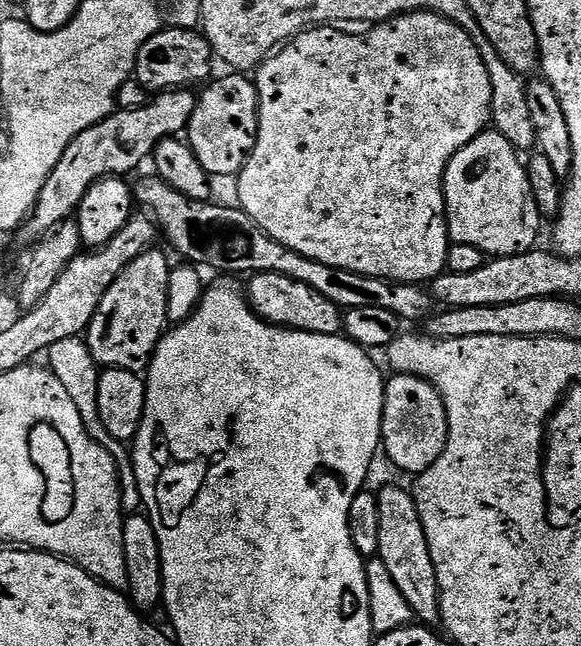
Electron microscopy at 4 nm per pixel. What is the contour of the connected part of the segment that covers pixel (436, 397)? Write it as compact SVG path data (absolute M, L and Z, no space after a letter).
M393 375L384 386L384 421L380 438L382 441L383 455L388 455L388 460L396 468L401 468L404 472L419 474L425 472L446 450L446 438L448 437L448 419L442 398L430 382L426 382L417 376Z

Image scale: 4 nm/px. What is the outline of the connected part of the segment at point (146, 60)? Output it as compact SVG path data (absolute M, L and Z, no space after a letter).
M165 26L146 41L142 50L138 50L134 79L149 94L192 90L197 87L195 84L203 85L213 79L212 64L214 65L214 53L204 35L191 28Z

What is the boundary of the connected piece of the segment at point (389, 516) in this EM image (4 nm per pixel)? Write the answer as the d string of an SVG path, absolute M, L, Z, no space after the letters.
M396 486L379 489L378 502L378 546L377 557L386 566L394 586L398 590L403 607L417 616L424 626L440 624L440 587L438 574L434 570L434 558L430 558L429 543L425 528L417 512L415 495Z

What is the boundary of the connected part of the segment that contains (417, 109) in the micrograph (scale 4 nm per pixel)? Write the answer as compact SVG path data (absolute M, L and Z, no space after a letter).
M405 12L402 16L395 16L393 20L386 20L382 24L369 27L365 36L351 36L348 32L339 32L341 29L336 26L317 26L307 29L298 36L293 36L287 44L283 45L279 50L272 53L259 68L254 72L254 83L256 93L260 99L260 109L258 110L258 134L254 142L254 150L248 156L248 161L244 163L244 169L238 173L236 184L236 196L239 207L250 218L254 218L254 222L266 234L270 234L270 238L274 238L278 242L282 242L282 246L286 246L290 250L294 250L298 254L302 254L311 260L322 262L326 266L334 266L342 270L350 270L357 272L363 276L373 276L379 280L395 280L397 284L419 284L431 282L445 271L448 263L448 249L450 241L448 238L448 217L444 214L444 175L448 169L448 163L454 158L454 154L458 154L458 150L462 150L462 146L466 146L474 138L478 138L480 133L489 127L492 118L492 87L490 86L490 74L486 70L486 62L482 62L482 54L478 54L478 46L474 46L474 42L470 38L470 34L466 34L464 28L458 27L453 20L447 20L444 16L440 16L436 12Z

